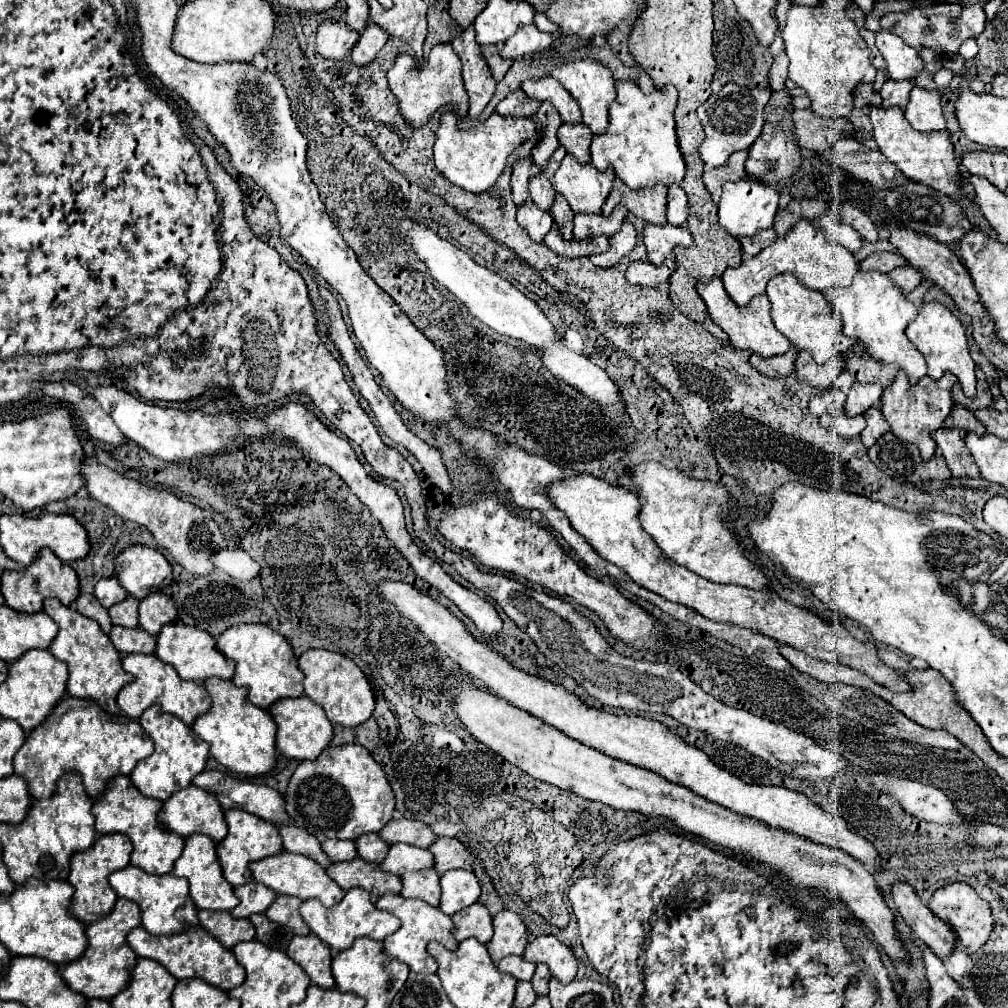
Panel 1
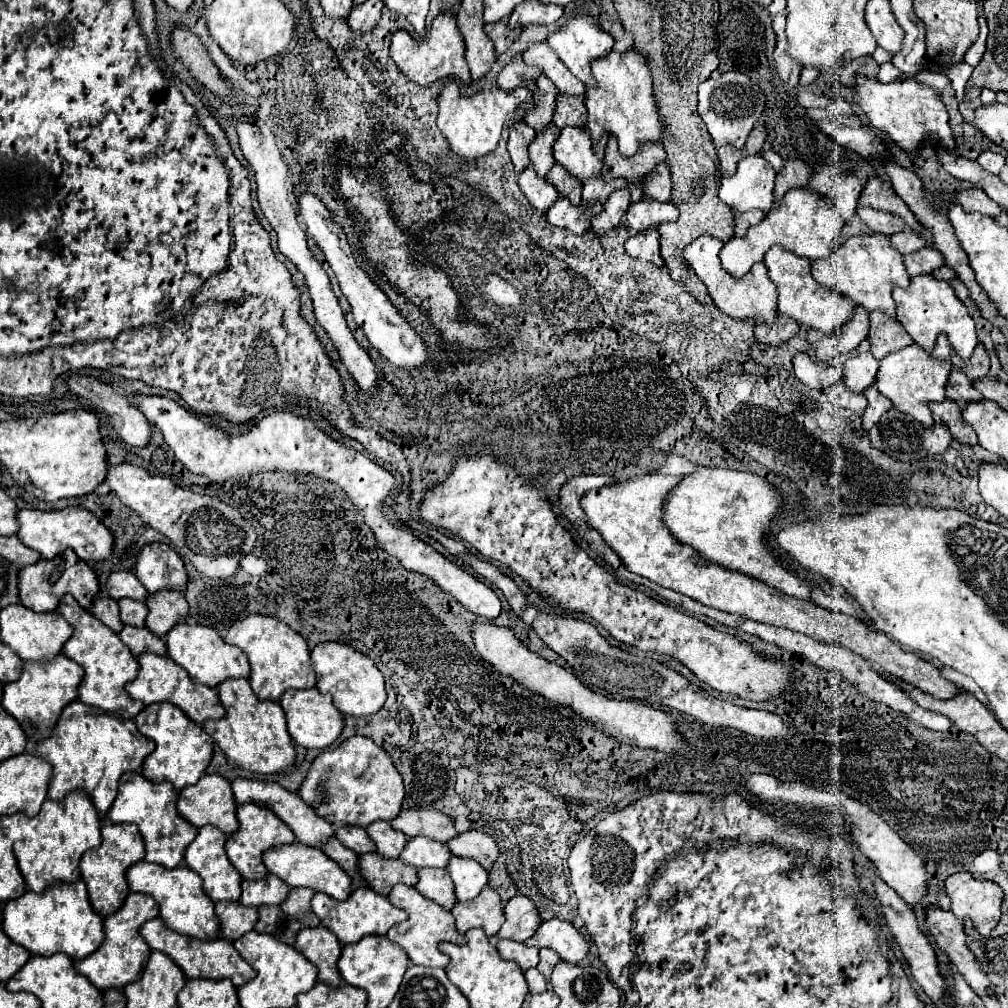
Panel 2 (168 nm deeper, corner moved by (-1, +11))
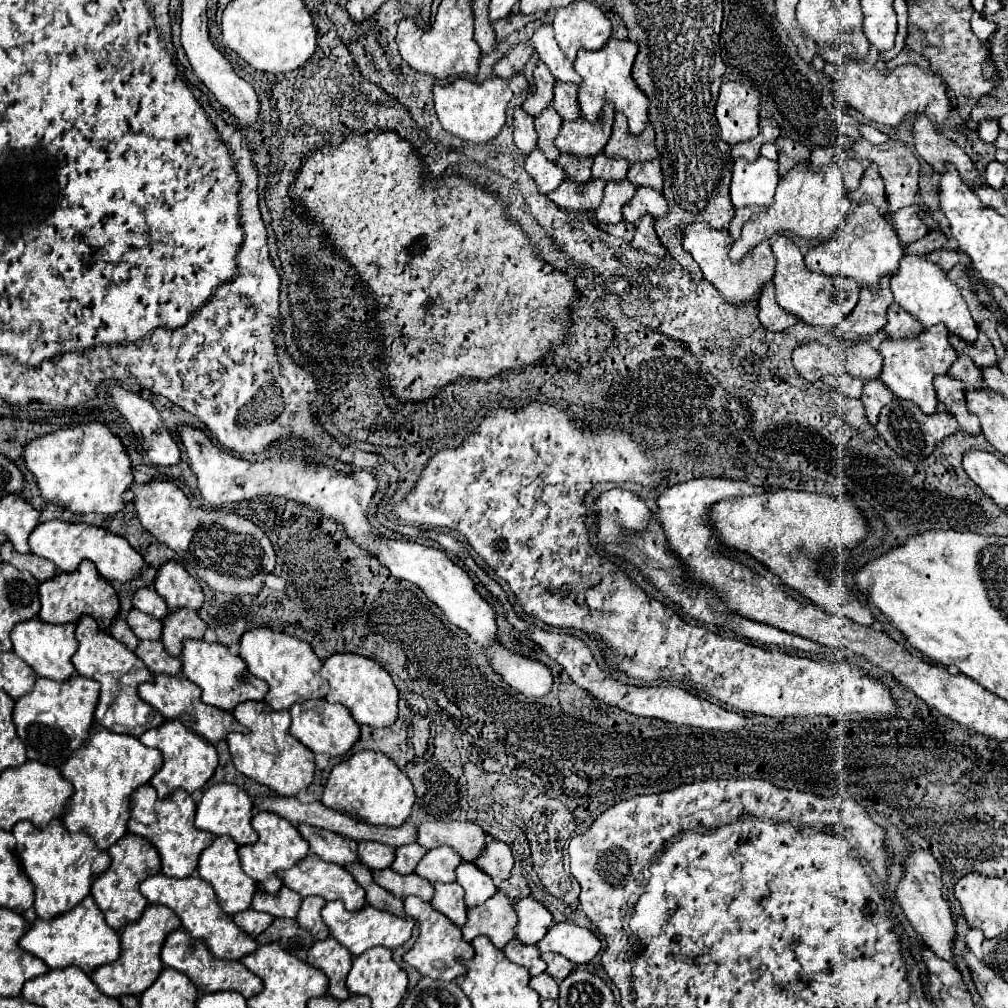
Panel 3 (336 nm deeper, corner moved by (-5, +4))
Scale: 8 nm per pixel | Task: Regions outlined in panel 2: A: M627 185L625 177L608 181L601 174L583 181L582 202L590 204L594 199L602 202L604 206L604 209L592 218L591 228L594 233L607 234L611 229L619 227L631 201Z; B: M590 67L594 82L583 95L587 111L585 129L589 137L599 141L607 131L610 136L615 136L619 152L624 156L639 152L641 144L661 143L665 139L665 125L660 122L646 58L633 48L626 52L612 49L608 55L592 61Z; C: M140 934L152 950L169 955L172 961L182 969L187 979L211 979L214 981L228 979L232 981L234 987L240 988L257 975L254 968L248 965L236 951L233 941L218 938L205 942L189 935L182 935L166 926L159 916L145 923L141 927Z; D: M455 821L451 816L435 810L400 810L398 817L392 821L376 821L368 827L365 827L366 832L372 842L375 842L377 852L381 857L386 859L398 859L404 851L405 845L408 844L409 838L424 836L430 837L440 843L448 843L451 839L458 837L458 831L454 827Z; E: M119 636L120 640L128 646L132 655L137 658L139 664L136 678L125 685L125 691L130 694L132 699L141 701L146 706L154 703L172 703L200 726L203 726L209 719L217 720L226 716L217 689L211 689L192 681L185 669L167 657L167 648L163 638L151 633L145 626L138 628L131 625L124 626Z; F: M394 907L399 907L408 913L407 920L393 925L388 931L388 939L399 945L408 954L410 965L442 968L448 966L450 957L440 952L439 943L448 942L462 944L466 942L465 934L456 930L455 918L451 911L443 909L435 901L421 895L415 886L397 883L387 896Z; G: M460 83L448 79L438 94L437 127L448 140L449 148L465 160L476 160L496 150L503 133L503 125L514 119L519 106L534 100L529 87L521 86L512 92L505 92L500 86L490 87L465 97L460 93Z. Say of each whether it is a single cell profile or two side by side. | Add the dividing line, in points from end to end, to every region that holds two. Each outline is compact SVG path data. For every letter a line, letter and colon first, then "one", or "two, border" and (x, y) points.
A: two, border (626, 187), (616, 188), (602, 202)
B: one
C: one
D: two, border (390, 822), (394, 828), (400, 830), (408, 838)
E: two, border (166, 656), (154, 652), (142, 652), (136, 657)
F: one
G: one

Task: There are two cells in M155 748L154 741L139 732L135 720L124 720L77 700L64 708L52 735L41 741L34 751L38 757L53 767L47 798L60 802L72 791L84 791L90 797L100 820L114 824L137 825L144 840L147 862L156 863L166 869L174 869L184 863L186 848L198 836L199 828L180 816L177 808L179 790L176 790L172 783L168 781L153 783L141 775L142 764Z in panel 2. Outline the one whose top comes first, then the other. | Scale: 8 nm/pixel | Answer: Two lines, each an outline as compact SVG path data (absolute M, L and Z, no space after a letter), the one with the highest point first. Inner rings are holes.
M73 701L69 703L62 711L56 727L53 729L48 739L34 748L38 757L44 759L53 767L52 779L48 788L47 798L52 801L63 801L65 795L72 791L82 790L92 801L93 807L96 809L100 820L106 821L105 814L108 814L112 802L116 800L117 788L119 788L119 779L124 773L137 771L142 768L142 764L150 753L154 752L156 745L154 741L148 739L139 732L135 720L124 720L111 713L106 713L82 703L81 701Z
M140 771L124 773L119 779L116 800L112 802L105 818L114 824L137 825L144 840L145 860L166 869L174 869L184 863L186 848L198 836L199 831L199 828L180 816L177 808L178 797L179 790L168 781L153 783L144 778Z

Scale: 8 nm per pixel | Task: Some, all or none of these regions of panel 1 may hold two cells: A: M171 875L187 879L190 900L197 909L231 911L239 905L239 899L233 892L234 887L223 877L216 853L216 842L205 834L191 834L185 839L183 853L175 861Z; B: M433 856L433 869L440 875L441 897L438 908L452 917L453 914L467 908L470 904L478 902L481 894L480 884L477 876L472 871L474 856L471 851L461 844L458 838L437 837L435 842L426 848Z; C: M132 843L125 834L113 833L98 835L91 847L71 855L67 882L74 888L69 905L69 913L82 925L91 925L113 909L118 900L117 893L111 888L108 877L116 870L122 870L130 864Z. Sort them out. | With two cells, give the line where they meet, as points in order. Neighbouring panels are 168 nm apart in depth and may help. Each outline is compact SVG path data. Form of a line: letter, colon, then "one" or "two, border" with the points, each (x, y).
A: one
B: two, border (471, 871), (469, 869), (454, 868), (448, 869), (440, 875)
C: one

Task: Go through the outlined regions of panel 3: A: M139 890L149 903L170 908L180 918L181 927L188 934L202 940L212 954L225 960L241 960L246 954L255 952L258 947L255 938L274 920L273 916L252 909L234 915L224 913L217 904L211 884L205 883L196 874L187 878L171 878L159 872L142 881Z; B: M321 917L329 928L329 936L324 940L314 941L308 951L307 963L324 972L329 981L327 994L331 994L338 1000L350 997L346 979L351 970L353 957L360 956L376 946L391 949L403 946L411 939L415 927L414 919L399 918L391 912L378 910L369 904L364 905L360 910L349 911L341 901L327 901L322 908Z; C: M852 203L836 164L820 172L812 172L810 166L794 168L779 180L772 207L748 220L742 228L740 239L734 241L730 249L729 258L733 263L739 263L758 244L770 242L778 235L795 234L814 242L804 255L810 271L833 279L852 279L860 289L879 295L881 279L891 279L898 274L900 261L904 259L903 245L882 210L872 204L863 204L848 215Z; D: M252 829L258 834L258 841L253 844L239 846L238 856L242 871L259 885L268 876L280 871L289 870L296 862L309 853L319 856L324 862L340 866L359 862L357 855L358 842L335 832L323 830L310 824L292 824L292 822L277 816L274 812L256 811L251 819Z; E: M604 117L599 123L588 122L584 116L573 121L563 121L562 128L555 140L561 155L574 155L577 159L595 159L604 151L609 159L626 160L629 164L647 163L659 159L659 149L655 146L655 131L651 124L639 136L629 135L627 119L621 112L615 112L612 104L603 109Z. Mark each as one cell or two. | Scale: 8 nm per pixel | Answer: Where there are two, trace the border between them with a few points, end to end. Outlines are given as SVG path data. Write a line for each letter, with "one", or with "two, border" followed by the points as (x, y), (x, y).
A: two, border (231, 915), (231, 920), (243, 932), (254, 939)
B: two, border (329, 935), (337, 939), (352, 957)
C: two, border (847, 214), (843, 224), (831, 236), (814, 242)
D: two, border (295, 825), (295, 829), (306, 842), (309, 852)
E: two, border (615, 112), (611, 136), (605, 143), (604, 150)

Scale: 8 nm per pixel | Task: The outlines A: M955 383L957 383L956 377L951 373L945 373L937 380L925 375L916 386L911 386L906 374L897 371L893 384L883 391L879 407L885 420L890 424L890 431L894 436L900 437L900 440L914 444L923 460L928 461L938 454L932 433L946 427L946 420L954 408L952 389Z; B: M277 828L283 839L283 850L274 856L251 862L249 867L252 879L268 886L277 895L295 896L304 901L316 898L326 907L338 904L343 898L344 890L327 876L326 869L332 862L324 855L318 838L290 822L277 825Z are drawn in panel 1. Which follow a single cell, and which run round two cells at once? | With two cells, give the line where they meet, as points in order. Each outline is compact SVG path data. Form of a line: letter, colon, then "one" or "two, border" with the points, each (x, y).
A: one
B: two, border (283, 849), (307, 855), (325, 869)

